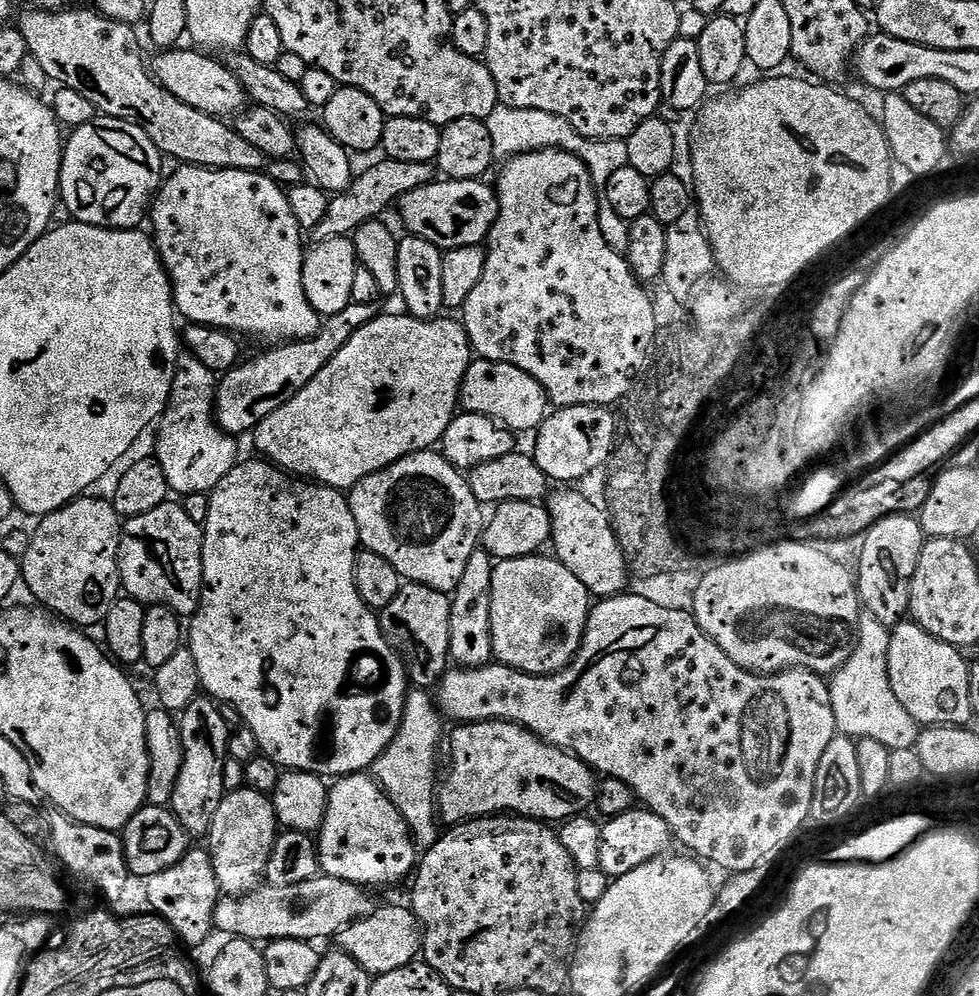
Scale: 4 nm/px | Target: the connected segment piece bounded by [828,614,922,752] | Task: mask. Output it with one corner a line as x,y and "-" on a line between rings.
861,615
854,633
850,658
839,670
831,673
828,686
830,702
834,706
837,733
850,736
857,742
882,742
882,746
886,746
889,752
915,749
916,739
922,731
921,725
916,723
906,706
898,702
898,694
894,694
894,686
890,682
888,651
891,637
890,629
878,622
878,618

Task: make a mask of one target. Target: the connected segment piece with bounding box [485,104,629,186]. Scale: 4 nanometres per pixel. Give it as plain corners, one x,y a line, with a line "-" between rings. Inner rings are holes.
498,104
488,115
485,124
490,133
497,159
505,160
520,153
538,152
542,149
562,149
572,153
587,166
593,184
608,184
616,170
627,167
629,160
628,143
625,140
592,140
578,134
564,118
542,110
526,110

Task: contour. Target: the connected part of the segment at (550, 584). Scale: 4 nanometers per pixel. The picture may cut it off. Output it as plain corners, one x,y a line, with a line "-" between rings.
537,554
514,558
513,560
499,561
493,567
492,593
490,594
490,626
492,627
493,657
501,664
517,668
519,672
529,672
532,676
548,676
552,672
561,672
574,659
576,652
580,649
580,643
588,625
588,614
590,611
590,593
588,588
582,586
582,582
578,582
578,578
574,578
574,574
570,574
570,570
566,570
566,566
561,560
557,560
551,555
548,555
549,557
544,555

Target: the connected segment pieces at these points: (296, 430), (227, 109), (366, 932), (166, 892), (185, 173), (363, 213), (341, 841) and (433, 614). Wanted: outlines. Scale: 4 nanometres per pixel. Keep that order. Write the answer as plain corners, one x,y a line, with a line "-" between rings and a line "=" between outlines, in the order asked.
401,314
401,316
377,315
376,319
371,320
366,326
362,326
362,330
358,330
358,334
354,334
354,338
350,338
350,342
346,342
346,346
342,346
342,350
338,350
338,354
334,354
334,358
330,358
330,362
326,362
326,366
322,366
322,370
318,370
318,374
314,374
312,381
302,390
298,390
298,394
294,394
294,398
290,398
290,402
278,406
278,410
274,410
274,414
270,414
260,422
260,425
254,429
256,448
260,451
257,453
263,459
275,464
277,468
283,468
285,472
297,478
307,478
309,481
324,484
328,488
350,490
355,484
362,482
362,478
390,467
403,456
412,456
416,452
435,449
443,441
450,422
458,415
462,378
474,359
472,343
468,341
468,336
464,333
463,323
456,321
455,324
452,320
444,319
419,320
416,316
407,314
=
176,46
171,50
160,50
150,60
150,71
162,87
170,90
174,98
186,102
186,106
194,106
194,110
202,110
211,116
231,117
245,107
246,97
238,78
230,74
227,63
220,64
215,55
205,54
191,47
=
390,904
386,908
380,906
366,918
354,922
345,932
341,932
338,943
340,943
338,944
339,951
350,954
354,958
354,962
358,962
358,966
367,970
369,976
375,978
382,974
390,974
390,970
402,970
402,966
413,963
421,955
422,929
420,919
416,917
416,913
412,911
411,907
405,905
404,908
400,904
=
193,847
178,862
174,862
174,866
147,877
146,884
148,884
148,904
152,907
149,909
168,922
170,927
176,931
176,938
181,945
187,946
189,949
191,949
190,947
196,948
199,944
207,942
208,935
213,935
212,915
216,909
216,901
221,899
222,893
218,886
218,878
214,874
211,851
204,849
203,852
202,849
=
191,166
177,167
172,177
161,183
150,205
150,235
156,245
156,253
168,272
172,282
172,298
176,302
177,313
185,316
188,324
204,324
207,328
220,328
237,337
253,336
256,340
272,340
268,342
291,342
294,340
309,340
320,329
322,318
310,306
302,286
302,270
306,255
305,245
300,245
302,229
298,226
298,218
294,218
294,210
290,210
287,191
279,188
263,171
247,172
246,170
222,170
221,168
194,168
=
380,158
377,164
372,164
364,173
357,175
346,191
337,192
329,199
326,216
312,229
310,236
319,242
338,238
351,237
364,223
383,217
388,207
395,205
403,196
410,194
410,190
418,190
422,186
433,183
437,179
438,169
435,163
398,162
=
368,774
342,776
329,787
328,809
318,833
318,851
323,875
342,878
361,886
396,884
404,879
407,881
418,864
418,849
407,822
403,820
402,814
395,808
394,802
382,789
379,781
=
408,582
401,587
398,598
394,598
388,608
379,609
380,629
403,656
408,679
417,688
435,689
450,667
451,604
449,593

